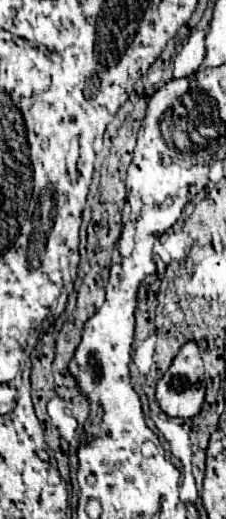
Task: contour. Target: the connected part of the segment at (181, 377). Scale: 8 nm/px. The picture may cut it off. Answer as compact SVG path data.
M188 342L186 346L182 346L178 356L174 358L168 372L158 380L156 400L164 414L168 414L172 418L190 418L190 416L200 414L200 410L204 406L204 398L206 398L204 362L200 358L200 350L198 350L196 342Z

